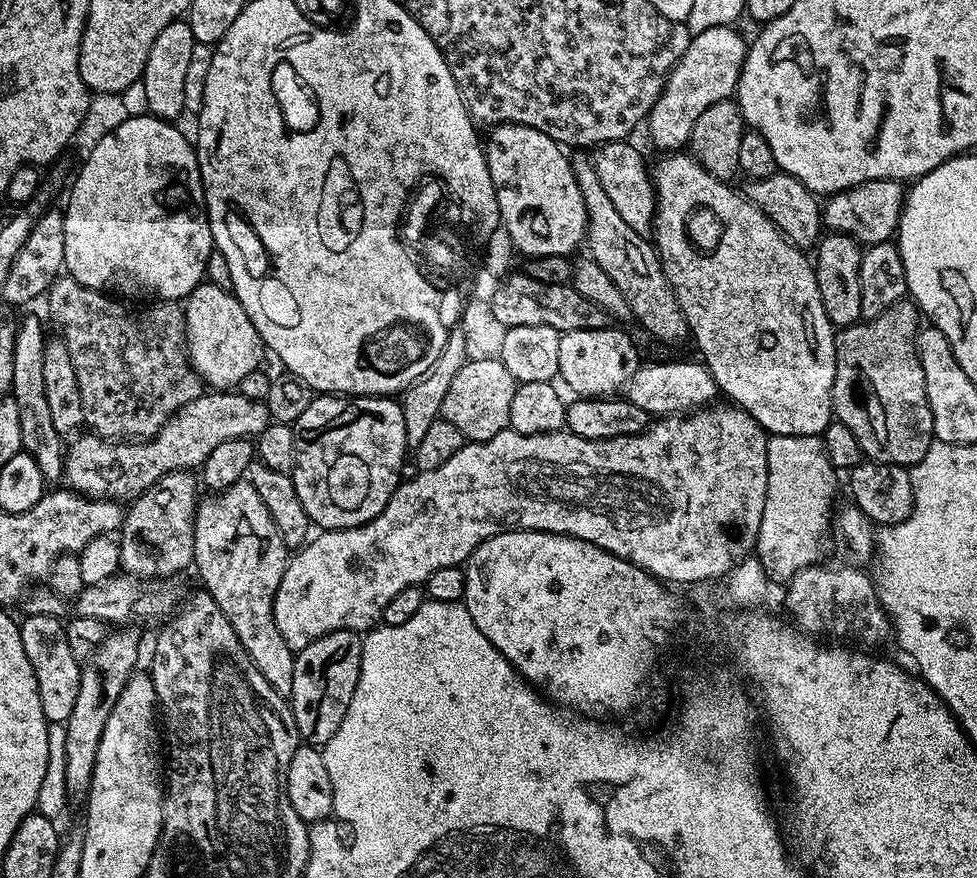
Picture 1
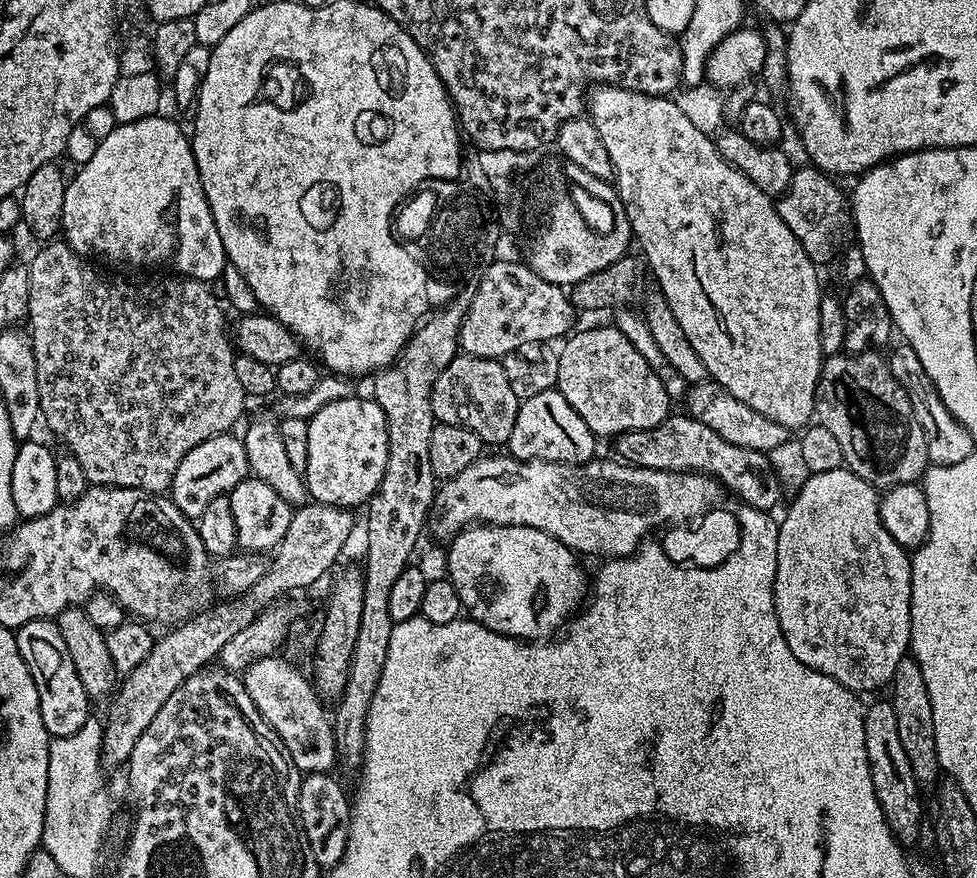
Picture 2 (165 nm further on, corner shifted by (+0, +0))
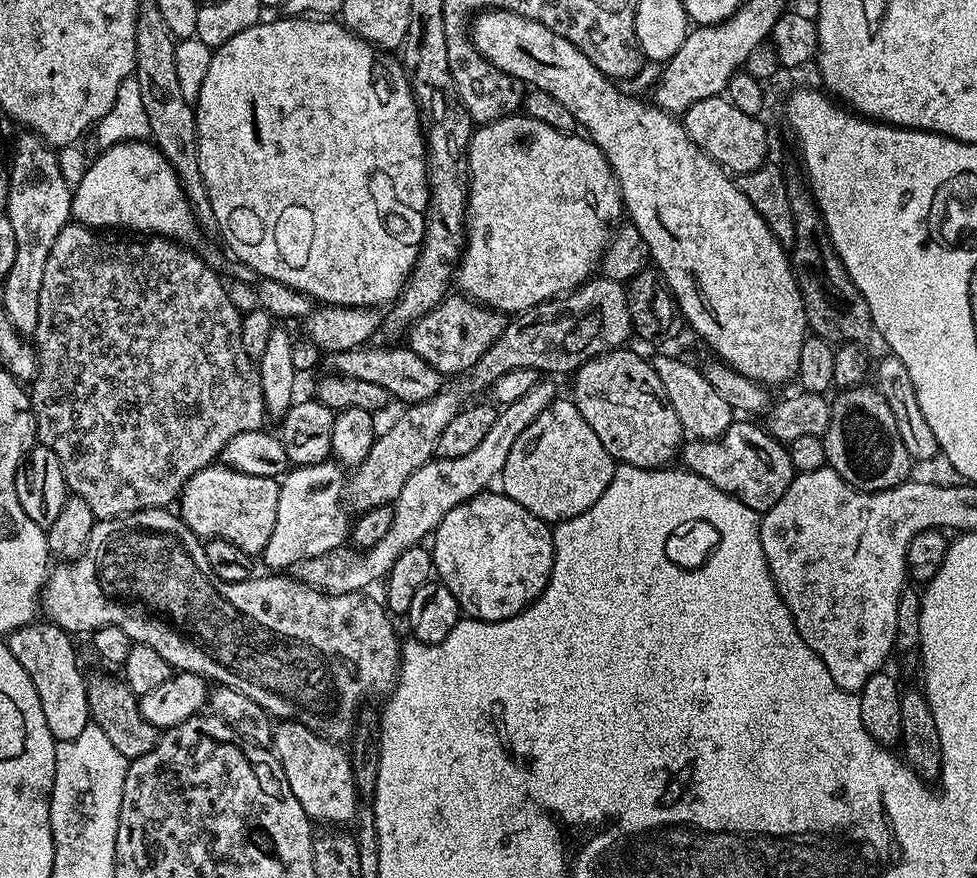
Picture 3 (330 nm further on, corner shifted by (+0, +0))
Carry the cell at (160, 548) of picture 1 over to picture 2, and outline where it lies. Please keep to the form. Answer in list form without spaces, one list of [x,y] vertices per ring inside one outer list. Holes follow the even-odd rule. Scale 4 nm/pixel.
[[[221,434],[206,438],[206,442],[198,442],[182,462],[178,462],[178,470],[174,472],[170,499],[182,514],[195,522],[200,519],[202,510],[214,502],[214,498],[231,493],[233,488],[249,479],[248,458],[243,439],[236,434]]]

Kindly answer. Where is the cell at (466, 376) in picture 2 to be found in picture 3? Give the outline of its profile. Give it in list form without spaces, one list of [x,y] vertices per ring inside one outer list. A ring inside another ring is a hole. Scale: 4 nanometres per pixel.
[[[365,346],[363,348],[355,348],[349,352],[334,352],[327,357],[328,364],[333,373],[337,376],[345,376],[346,378],[363,378],[365,382],[374,382],[378,386],[382,386],[388,392],[389,397],[401,400],[401,405],[411,406],[420,404],[424,400],[431,400],[442,387],[441,373],[435,372],[429,364],[422,358],[418,358],[418,354],[414,354],[411,348],[401,346],[401,348],[372,348],[373,346]]]

